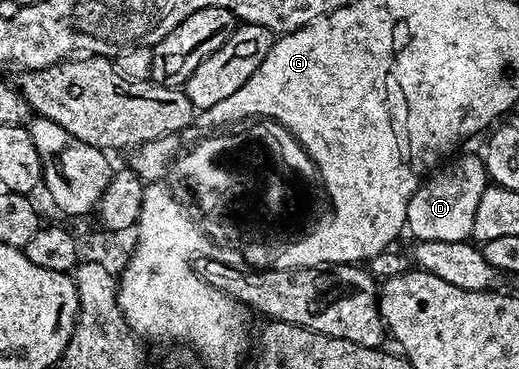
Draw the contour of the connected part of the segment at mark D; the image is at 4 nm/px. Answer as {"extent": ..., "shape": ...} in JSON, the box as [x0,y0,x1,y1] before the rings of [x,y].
{"extent":[406,154,490,241],"shape":[[[479,154],[459,155],[437,166],[410,197],[406,209],[408,218],[406,231],[407,234],[413,235],[411,237],[413,240],[468,241],[472,239],[474,212],[478,209],[478,201],[489,187],[490,180],[488,171],[484,168],[484,160]]]}

